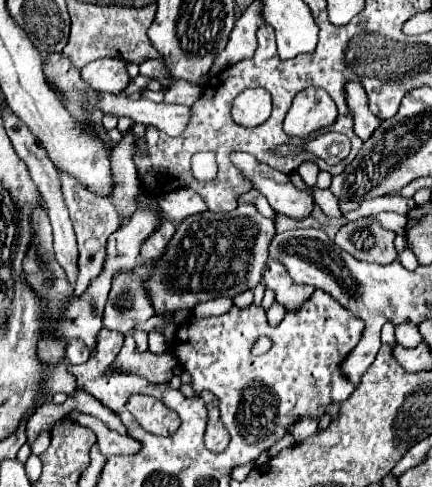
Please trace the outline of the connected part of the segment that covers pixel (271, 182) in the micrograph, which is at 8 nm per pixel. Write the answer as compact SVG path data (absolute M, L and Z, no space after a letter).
M233 153L231 161L245 173L253 187L269 199L275 213L287 215L289 219L301 221L311 215L315 201L309 191L298 190L287 175L261 165L249 153Z

